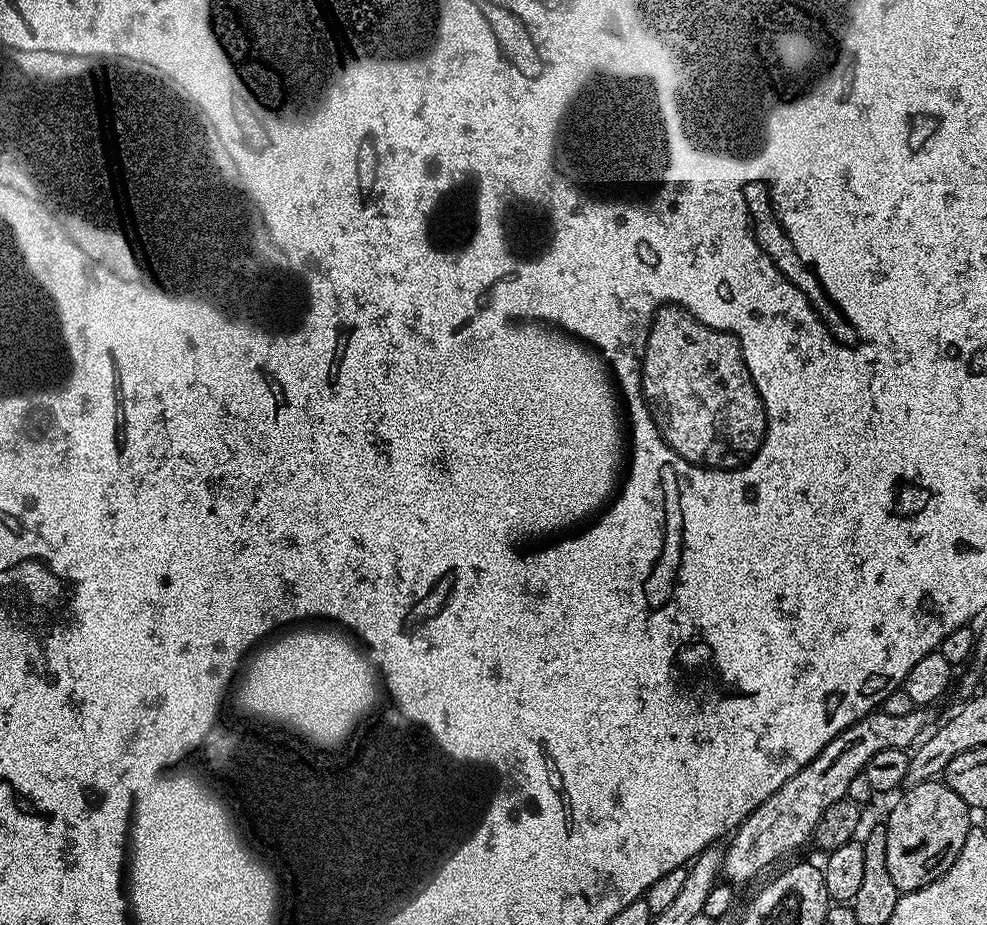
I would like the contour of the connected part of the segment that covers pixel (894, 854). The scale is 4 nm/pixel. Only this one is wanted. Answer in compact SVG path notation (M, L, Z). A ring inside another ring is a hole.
M939 779L913 784L886 819L886 870L901 894L934 882L950 866L966 842L970 809L950 786Z

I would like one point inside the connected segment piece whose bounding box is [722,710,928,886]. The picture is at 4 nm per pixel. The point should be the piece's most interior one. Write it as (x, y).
(785, 821)

